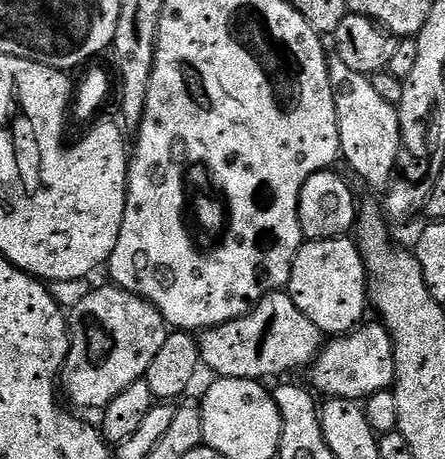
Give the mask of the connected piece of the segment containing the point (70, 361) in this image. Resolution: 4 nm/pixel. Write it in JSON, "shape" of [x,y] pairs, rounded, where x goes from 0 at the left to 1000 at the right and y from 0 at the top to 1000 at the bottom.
{"shape":[[[236,617],[227,630],[207,630],[171,664],[171,675],[157,682],[157,741],[153,745],[153,780],[144,784],[139,806],[139,847],[153,854],[153,865],[173,882],[169,889],[216,891],[229,895],[292,834],[326,828],[333,819],[337,791],[346,791],[346,773],[373,747],[382,710],[355,675],[308,638],[272,630],[267,621]]]}

